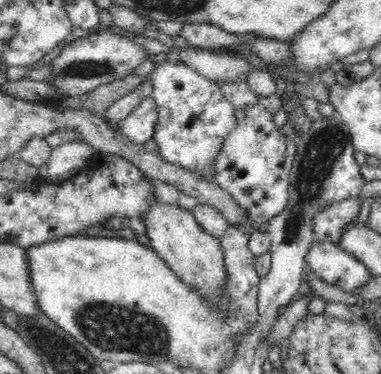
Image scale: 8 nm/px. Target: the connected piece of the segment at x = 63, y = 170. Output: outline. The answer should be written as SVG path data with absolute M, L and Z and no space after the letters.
M71 140L52 148L49 161L37 169L37 174L53 184L65 182L89 164L94 152L84 140Z

